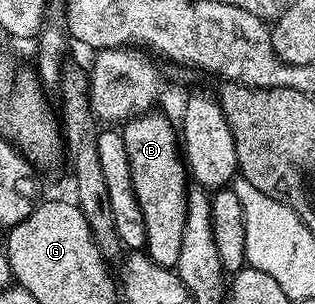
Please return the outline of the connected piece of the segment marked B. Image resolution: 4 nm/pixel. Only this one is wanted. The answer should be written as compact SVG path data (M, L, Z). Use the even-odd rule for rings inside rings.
M147 113L137 116L121 128L128 165L132 169L132 185L144 215L145 254L161 267L177 268L180 241L184 237L188 173L178 154L180 145L176 127L162 115Z

